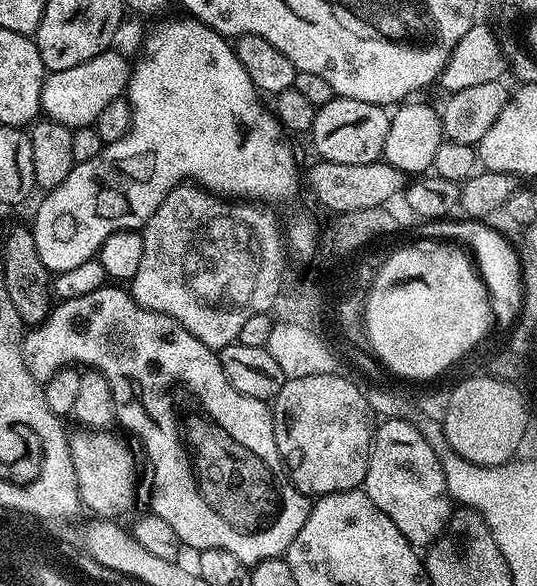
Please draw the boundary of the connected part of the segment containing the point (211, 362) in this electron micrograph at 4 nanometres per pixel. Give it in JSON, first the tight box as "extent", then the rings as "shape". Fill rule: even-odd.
{"extent":[24,286,311,566],"shape":[[[110,286],[114,288],[94,288],[91,292],[82,292],[79,296],[74,296],[71,300],[66,300],[63,304],[55,303],[46,316],[42,324],[31,327],[26,334],[24,341],[24,354],[28,362],[28,370],[32,370],[32,378],[40,382],[45,382],[52,378],[52,374],[62,371],[71,366],[81,366],[86,370],[99,372],[104,378],[108,378],[108,386],[112,386],[112,398],[114,399],[114,414],[117,423],[123,424],[136,439],[142,440],[142,448],[146,451],[146,460],[150,463],[150,472],[154,475],[154,481],[150,484],[150,504],[149,511],[155,512],[172,530],[176,530],[176,538],[179,545],[186,544],[193,550],[228,550],[228,554],[236,554],[240,562],[251,566],[259,564],[261,560],[273,560],[281,557],[288,550],[292,538],[300,534],[300,526],[310,513],[311,501],[290,480],[282,456],[276,446],[274,437],[274,414],[271,405],[260,398],[248,398],[248,394],[240,394],[224,378],[224,370],[218,361],[218,352],[213,348],[204,346],[200,338],[196,338],[176,318],[172,318],[163,312],[153,312],[144,306],[140,306],[134,300],[125,287]]]}

